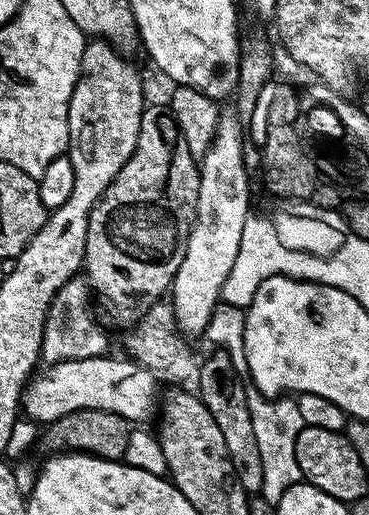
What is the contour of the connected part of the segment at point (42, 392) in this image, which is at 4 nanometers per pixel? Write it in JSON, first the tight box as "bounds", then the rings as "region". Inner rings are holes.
{"bounds":[23,355,159,423],"region":[[[106,355],[104,357],[92,357],[91,359],[75,359],[74,361],[55,361],[48,366],[46,373],[38,372],[26,384],[23,392],[23,413],[33,421],[58,421],[63,415],[71,415],[71,411],[80,409],[102,409],[111,411],[130,423],[149,423],[145,421],[154,420],[159,409],[159,389],[157,393],[158,378],[155,374],[145,369],[130,359],[122,359]]]}

